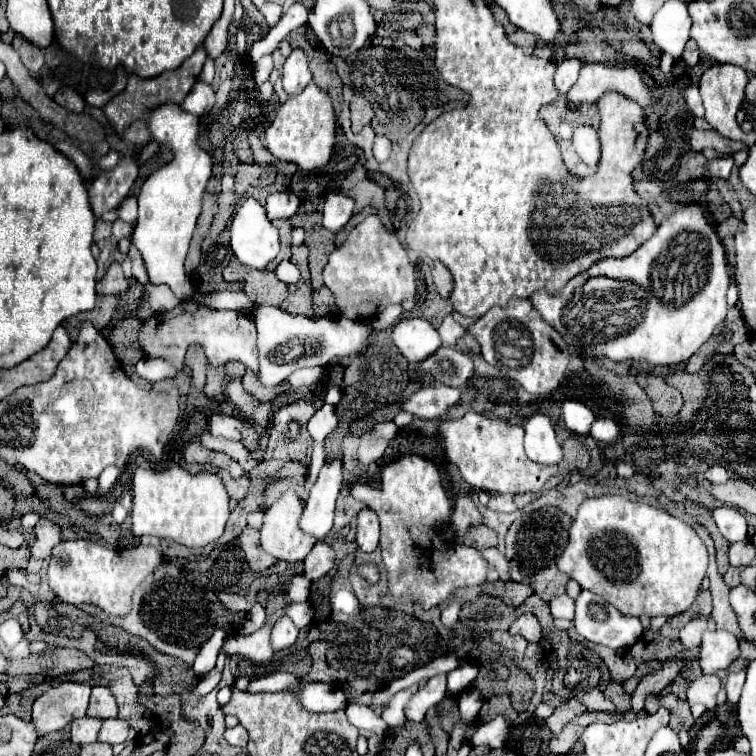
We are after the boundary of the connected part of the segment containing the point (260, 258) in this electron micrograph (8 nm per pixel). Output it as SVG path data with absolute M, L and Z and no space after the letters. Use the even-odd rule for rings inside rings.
M244 197L230 227L232 251L242 265L264 269L280 251L278 231L266 219L264 207L254 197Z

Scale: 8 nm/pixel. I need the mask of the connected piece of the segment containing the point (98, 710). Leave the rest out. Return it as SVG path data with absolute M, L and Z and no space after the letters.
M92 687L92 697L88 705L88 715L98 717L98 719L108 719L108 717L118 717L118 705L108 687Z

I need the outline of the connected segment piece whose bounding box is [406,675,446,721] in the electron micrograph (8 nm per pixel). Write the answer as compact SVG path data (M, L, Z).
M438 675L428 679L424 687L410 699L406 707L406 717L412 721L422 721L430 707L436 707L446 697L446 675Z

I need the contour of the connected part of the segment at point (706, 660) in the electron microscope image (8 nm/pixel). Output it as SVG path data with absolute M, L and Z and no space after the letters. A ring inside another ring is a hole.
M708 631L702 637L700 645L700 667L702 673L710 675L720 669L728 669L732 661L740 655L736 635L728 631Z

